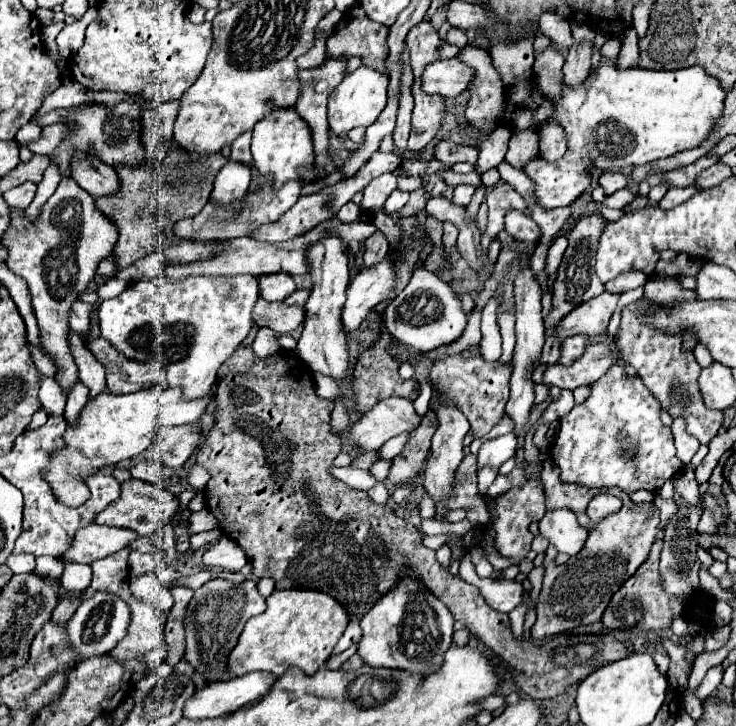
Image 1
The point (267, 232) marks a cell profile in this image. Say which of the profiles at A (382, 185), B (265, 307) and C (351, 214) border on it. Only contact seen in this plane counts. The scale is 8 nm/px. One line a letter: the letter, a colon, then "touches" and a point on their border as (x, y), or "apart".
A: touches (373, 179)
B: apart
C: touches (342, 206)

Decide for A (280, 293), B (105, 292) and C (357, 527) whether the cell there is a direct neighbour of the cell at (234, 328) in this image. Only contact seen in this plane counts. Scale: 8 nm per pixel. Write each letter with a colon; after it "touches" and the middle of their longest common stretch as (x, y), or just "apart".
A: touches (257, 286)
B: touches (112, 297)
C: touches (220, 366)

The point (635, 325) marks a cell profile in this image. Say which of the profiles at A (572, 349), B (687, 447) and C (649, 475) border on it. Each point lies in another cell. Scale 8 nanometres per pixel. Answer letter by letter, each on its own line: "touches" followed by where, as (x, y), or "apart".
A: apart
B: touches (687, 429)
C: touches (650, 391)

